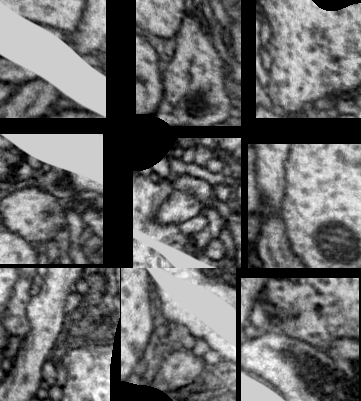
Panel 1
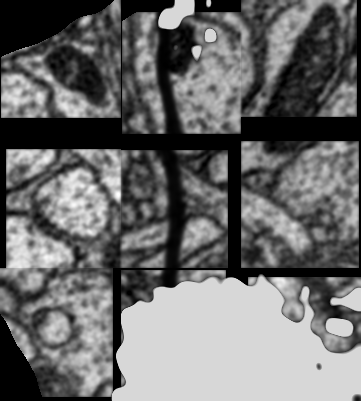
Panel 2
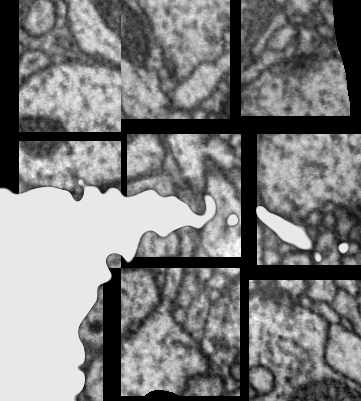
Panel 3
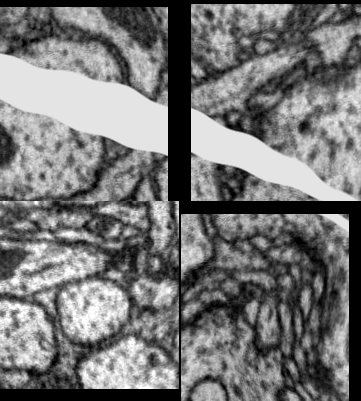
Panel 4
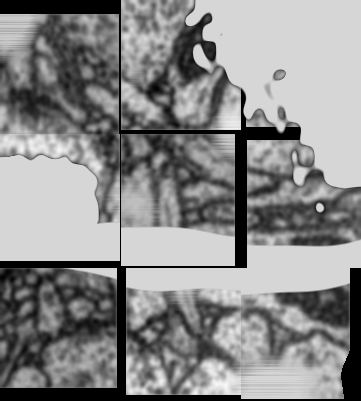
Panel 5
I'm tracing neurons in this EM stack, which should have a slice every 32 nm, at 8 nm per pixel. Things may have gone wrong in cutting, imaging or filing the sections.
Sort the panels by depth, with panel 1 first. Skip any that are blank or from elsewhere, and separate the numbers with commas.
1, 4, 2, 5, 3

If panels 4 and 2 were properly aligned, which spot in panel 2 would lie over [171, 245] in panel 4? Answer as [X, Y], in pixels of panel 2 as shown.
[148, 250]

